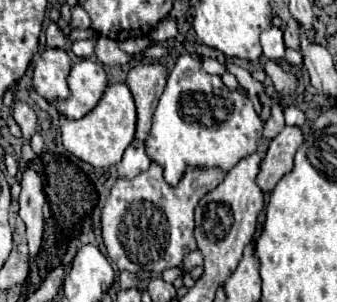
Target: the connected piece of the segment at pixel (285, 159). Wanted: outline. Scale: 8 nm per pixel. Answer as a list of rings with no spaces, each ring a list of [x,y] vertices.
[[[285,126],[283,132],[279,132],[263,158],[263,164],[259,168],[257,184],[263,192],[273,192],[275,184],[293,168],[293,154],[303,142],[303,132],[297,126]]]

